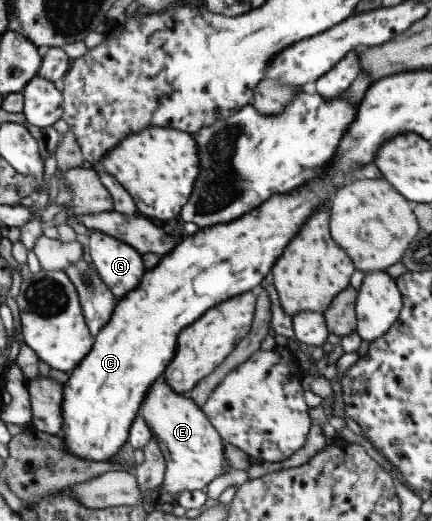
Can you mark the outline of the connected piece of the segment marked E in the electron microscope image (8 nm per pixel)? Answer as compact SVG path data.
M165 380L153 381L141 403L139 415L145 419L150 434L156 438L157 448L165 460L162 486L174 499L181 491L201 490L225 472L228 464L223 458L220 434L191 398L175 393Z

